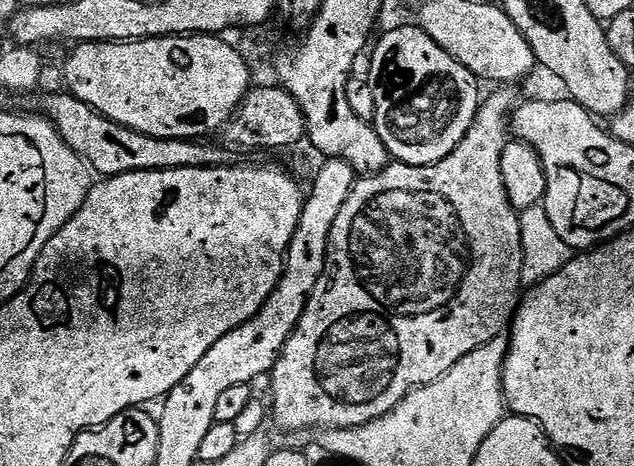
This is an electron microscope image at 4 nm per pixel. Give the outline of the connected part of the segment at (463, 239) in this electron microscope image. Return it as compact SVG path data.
M501 88L498 94L493 94L482 101L481 107L477 110L475 120L471 124L471 128L467 132L467 136L463 136L463 140L455 148L455 152L451 152L443 160L439 160L430 166L412 166L406 162L390 161L387 168L383 168L383 172L378 174L370 174L361 176L353 183L353 191L351 196L347 196L347 204L343 204L339 216L335 219L335 224L331 228L331 236L329 237L329 251L325 257L325 267L323 268L323 276L319 276L319 284L315 284L315 292L311 292L311 296L307 300L307 308L303 312L303 316L299 320L299 324L295 328L295 332L287 340L287 344L281 349L281 355L271 371L271 379L273 378L273 406L271 402L271 418L277 421L277 426L281 430L347 430L350 426L362 426L371 420L375 420L379 416L383 416L387 412L391 412L412 390L417 390L420 386L431 384L435 380L439 380L451 368L455 368L455 364L459 364L459 360L463 360L463 356L467 356L471 352L475 352L475 348L479 348L483 344L487 344L491 340L502 337L510 329L514 314L517 313L518 305L523 297L523 283L521 273L523 272L523 240L521 239L521 216L518 210L511 204L511 200L507 196L507 188L503 188L503 172L501 171L501 157L503 156L503 148L505 143L510 141L511 130L507 125L507 119L510 117L511 111L514 109L512 89Z

